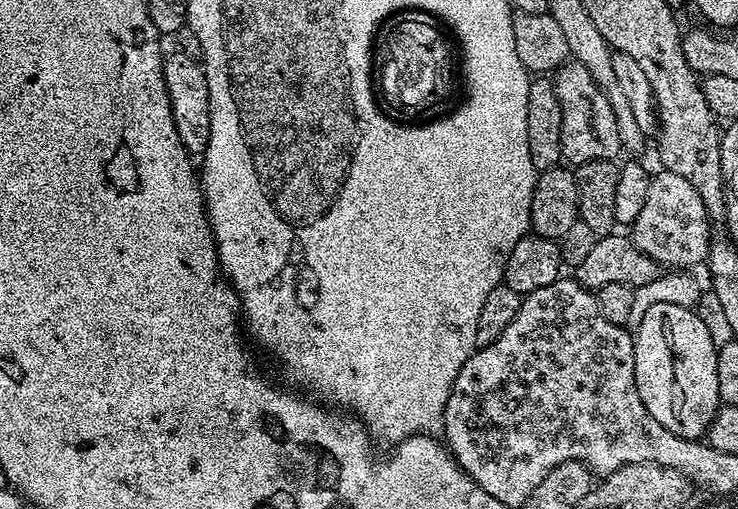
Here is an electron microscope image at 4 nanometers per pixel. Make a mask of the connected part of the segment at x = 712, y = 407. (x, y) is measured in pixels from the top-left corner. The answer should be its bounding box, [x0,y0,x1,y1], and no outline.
[634,302,721,440]

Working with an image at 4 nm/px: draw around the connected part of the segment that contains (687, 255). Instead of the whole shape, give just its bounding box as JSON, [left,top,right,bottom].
[630,171,714,270]

